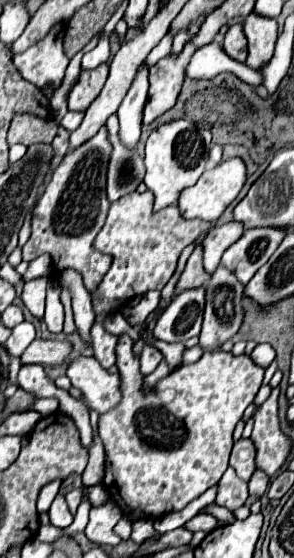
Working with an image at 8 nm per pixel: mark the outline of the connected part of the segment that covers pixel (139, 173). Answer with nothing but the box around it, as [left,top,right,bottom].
[106,114,146,202]

